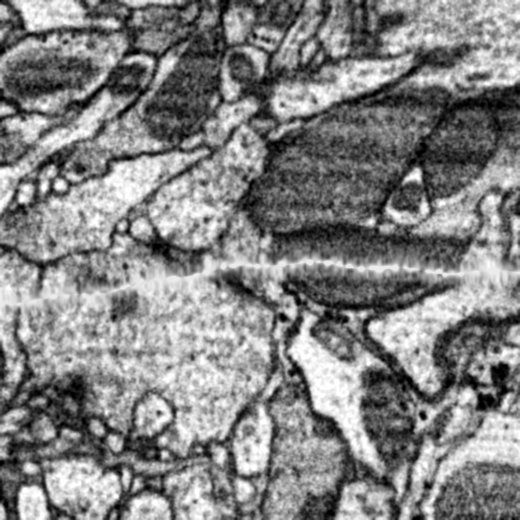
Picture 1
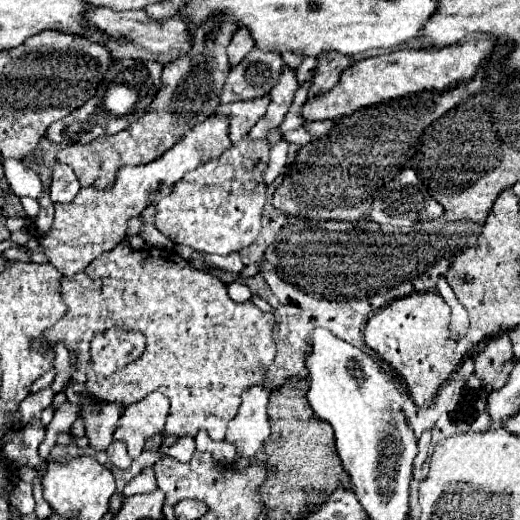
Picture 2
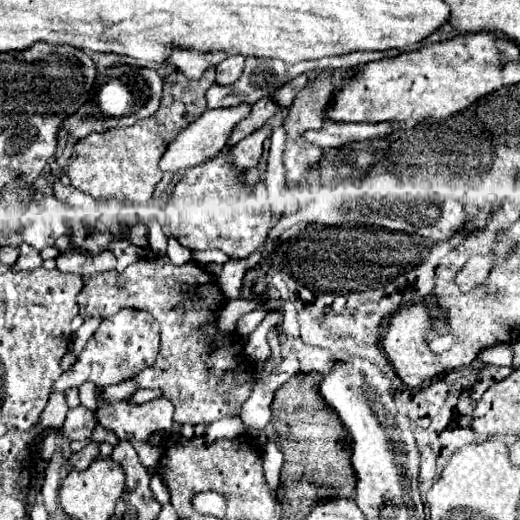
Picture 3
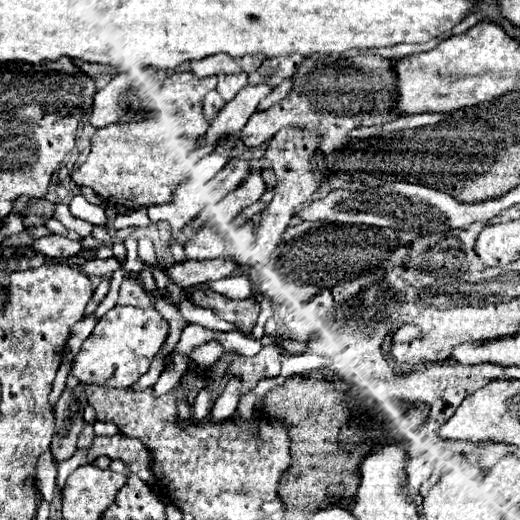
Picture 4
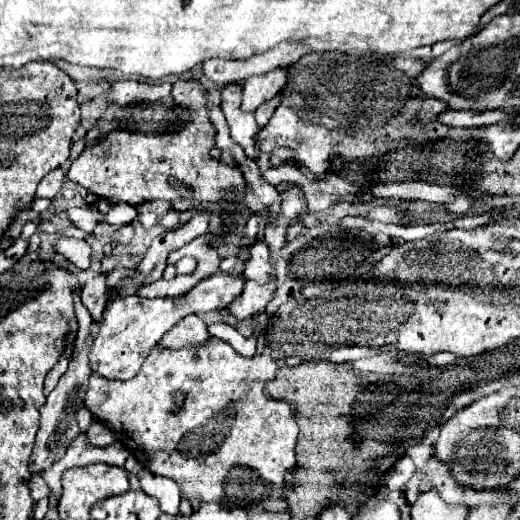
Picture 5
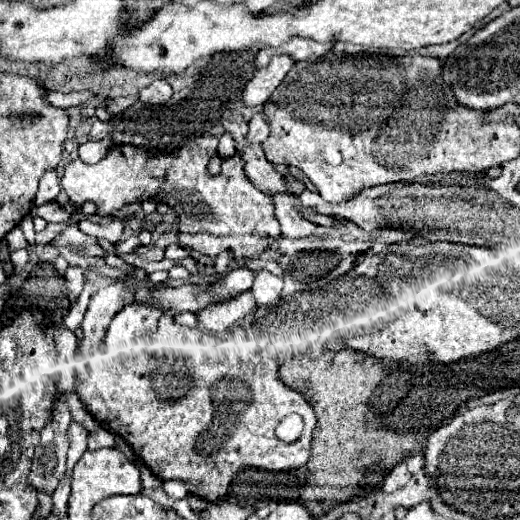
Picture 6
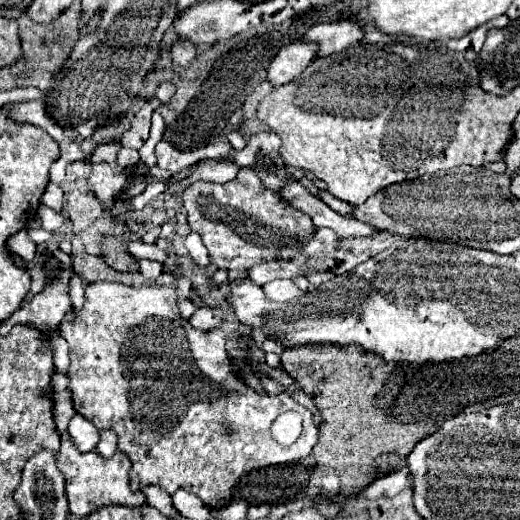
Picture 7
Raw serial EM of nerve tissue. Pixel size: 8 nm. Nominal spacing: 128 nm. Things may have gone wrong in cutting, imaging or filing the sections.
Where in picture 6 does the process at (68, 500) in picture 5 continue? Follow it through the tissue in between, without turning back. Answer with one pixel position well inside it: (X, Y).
(99, 475)

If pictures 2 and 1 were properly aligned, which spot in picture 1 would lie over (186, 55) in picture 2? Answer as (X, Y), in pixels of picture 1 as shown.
(181, 55)

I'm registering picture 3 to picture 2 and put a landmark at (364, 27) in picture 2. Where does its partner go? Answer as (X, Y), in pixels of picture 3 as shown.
(358, 27)

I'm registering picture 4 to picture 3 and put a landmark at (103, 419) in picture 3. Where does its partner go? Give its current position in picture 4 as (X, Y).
(100, 423)

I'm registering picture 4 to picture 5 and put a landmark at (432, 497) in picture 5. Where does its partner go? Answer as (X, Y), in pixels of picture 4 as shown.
(435, 501)

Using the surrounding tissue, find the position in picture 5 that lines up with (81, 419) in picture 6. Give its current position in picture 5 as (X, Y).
(75, 421)

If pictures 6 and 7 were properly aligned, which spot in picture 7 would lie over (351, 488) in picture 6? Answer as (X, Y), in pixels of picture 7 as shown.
(345, 490)

